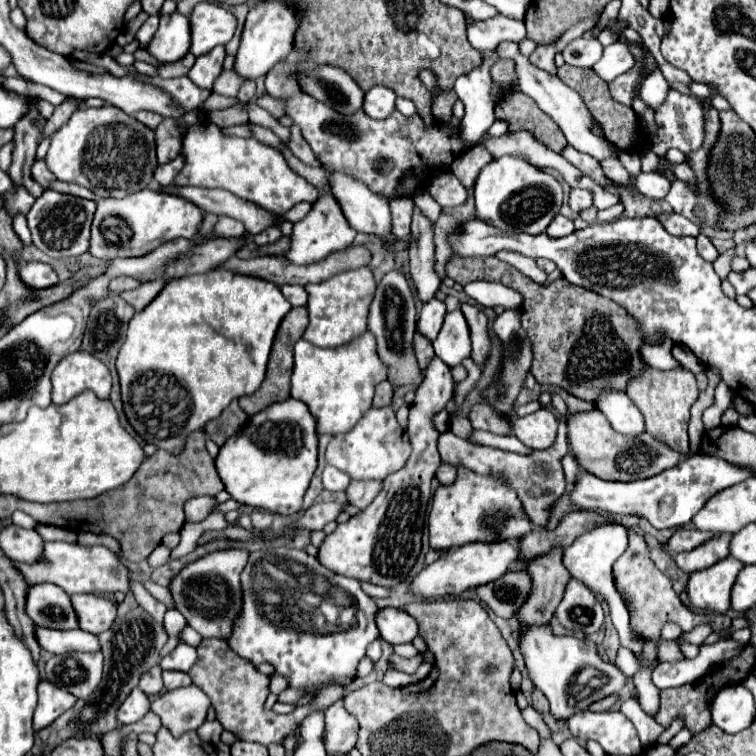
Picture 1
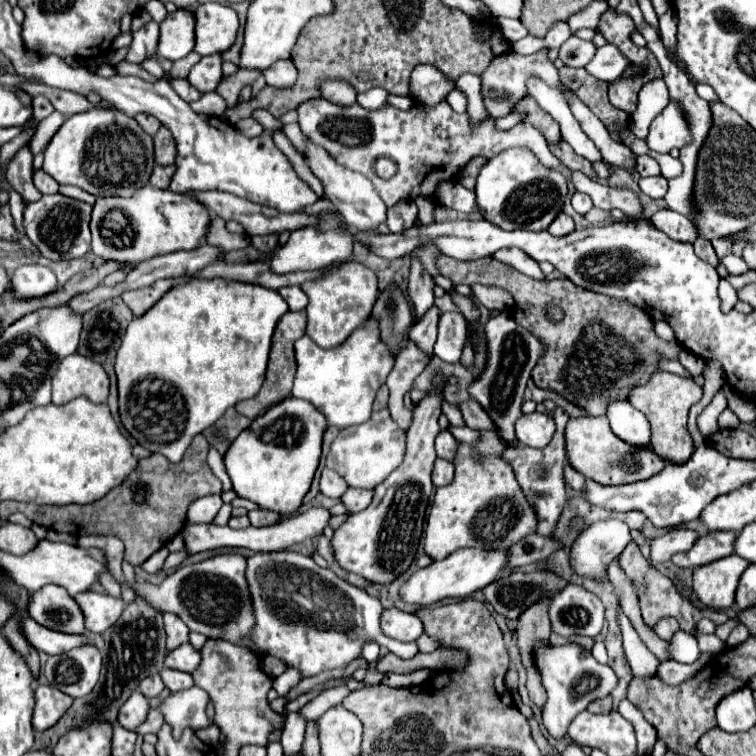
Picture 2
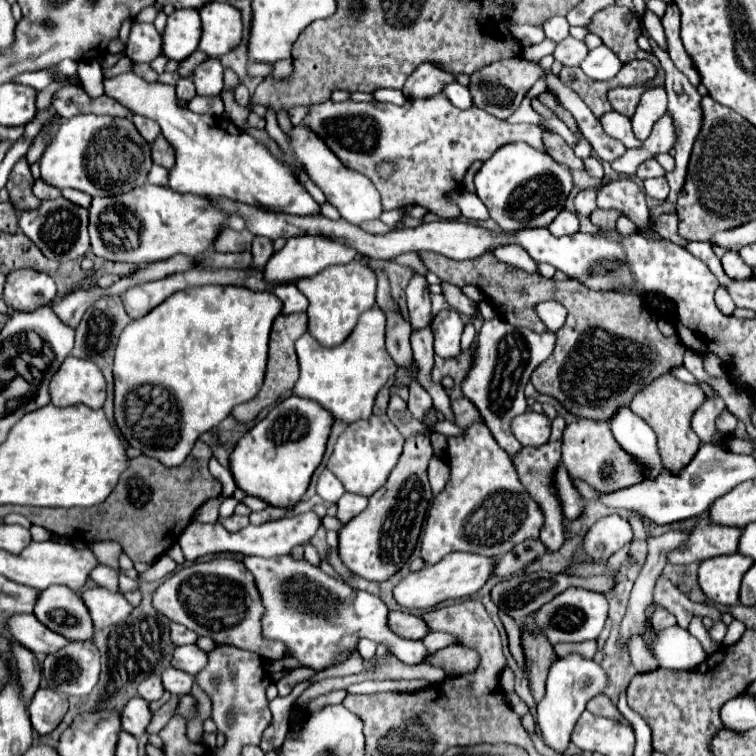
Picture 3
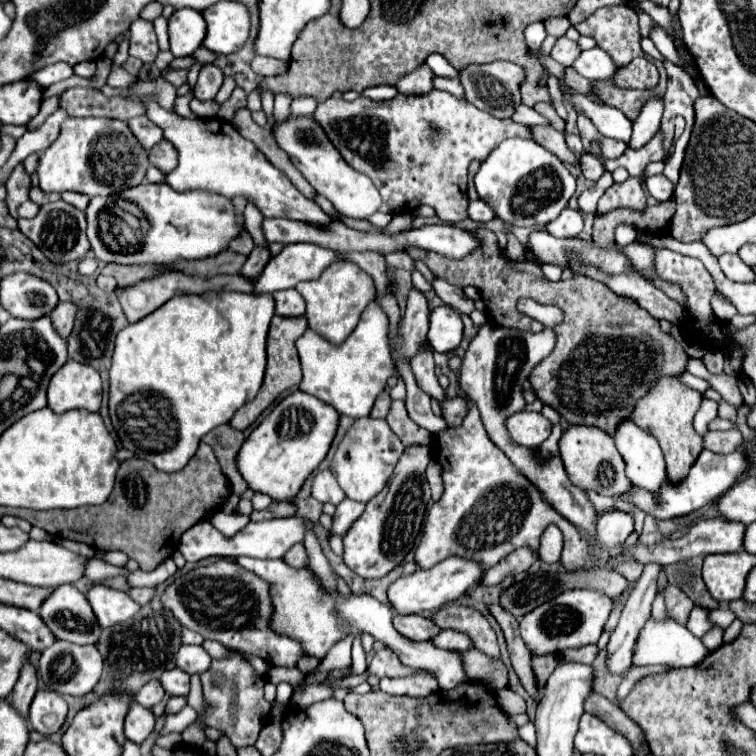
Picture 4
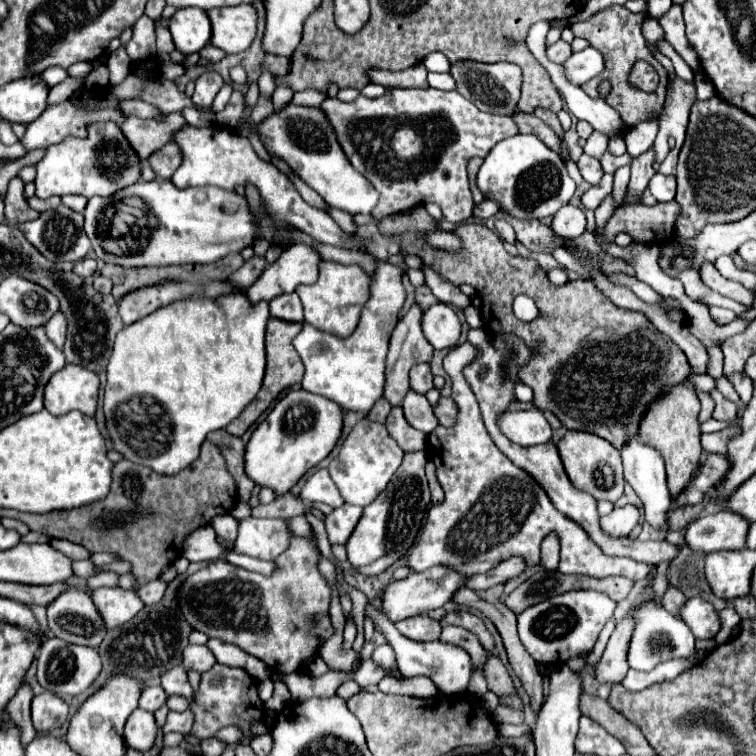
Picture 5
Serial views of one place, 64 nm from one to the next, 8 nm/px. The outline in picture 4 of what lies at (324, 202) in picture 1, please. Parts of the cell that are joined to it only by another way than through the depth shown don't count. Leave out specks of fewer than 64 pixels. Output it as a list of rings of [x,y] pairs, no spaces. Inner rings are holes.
[[[286,244],[254,282],[254,294],[274,294],[294,288],[302,280],[316,280],[340,254],[316,244]]]

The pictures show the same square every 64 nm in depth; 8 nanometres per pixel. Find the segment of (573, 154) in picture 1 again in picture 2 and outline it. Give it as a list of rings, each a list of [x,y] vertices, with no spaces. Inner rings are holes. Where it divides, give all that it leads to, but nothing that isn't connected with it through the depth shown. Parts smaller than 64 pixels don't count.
[[[560,140],[560,142],[556,142],[556,144],[550,144],[550,150],[552,150],[552,154],[554,154],[566,168],[570,168],[570,170],[580,170],[580,172],[584,172],[586,176],[596,178],[596,172],[594,172],[594,168],[592,168],[592,164],[590,164],[586,158],[578,156],[578,154],[566,144],[566,140]]]

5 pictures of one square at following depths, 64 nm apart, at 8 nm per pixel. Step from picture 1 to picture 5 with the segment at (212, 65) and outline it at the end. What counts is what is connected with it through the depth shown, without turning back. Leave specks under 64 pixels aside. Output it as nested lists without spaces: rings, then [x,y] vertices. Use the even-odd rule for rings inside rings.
[[[206,72],[196,80],[196,90],[192,94],[192,102],[196,110],[206,110],[212,106],[218,90],[222,88],[222,76],[218,72]]]

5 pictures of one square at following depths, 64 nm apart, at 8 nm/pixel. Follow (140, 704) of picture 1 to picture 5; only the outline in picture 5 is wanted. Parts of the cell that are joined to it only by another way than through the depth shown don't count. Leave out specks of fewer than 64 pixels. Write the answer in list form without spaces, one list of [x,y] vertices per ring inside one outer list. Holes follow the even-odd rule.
[[[136,708],[130,714],[126,728],[124,728],[126,746],[130,746],[138,752],[148,752],[156,742],[156,734],[158,734],[158,726],[156,726],[154,714]]]

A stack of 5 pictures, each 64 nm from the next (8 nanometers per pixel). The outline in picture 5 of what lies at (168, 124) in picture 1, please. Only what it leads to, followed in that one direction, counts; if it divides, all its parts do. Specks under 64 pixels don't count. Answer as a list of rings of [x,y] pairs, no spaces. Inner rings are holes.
[[[168,142],[162,150],[154,152],[150,158],[148,158],[154,174],[158,178],[170,178],[178,166],[182,164],[182,152],[180,152],[180,146],[176,142]]]

